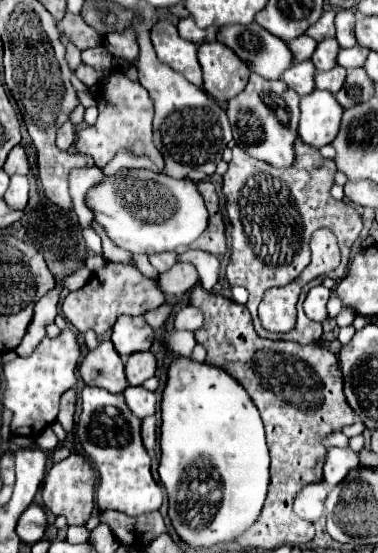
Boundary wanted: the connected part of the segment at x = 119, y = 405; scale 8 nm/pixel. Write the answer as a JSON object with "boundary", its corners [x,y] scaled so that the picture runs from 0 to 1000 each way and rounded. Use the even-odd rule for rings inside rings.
{"boundary":[[[222,700],[206,790],[233,830],[265,852],[265,924],[302,920],[333,931],[381,931],[429,913],[429,884],[402,866],[397,823],[370,794],[370,765],[376,761],[339,740],[328,718],[280,711],[280,703],[259,700]]]}

